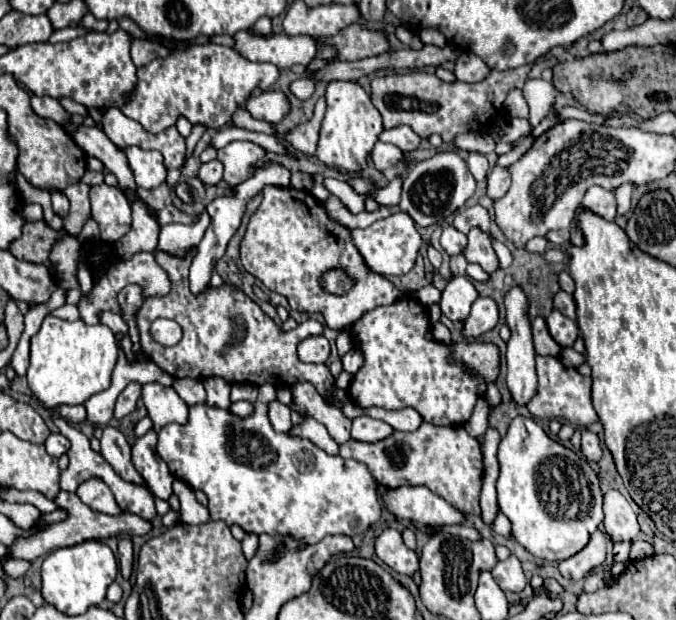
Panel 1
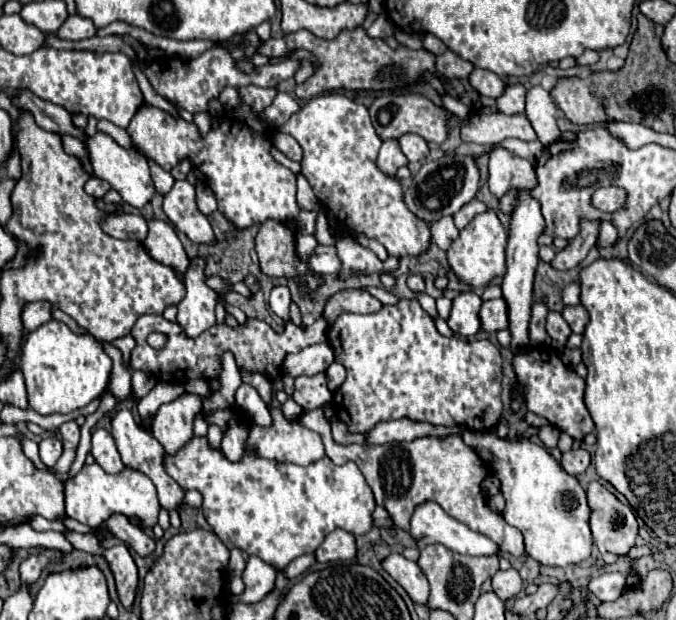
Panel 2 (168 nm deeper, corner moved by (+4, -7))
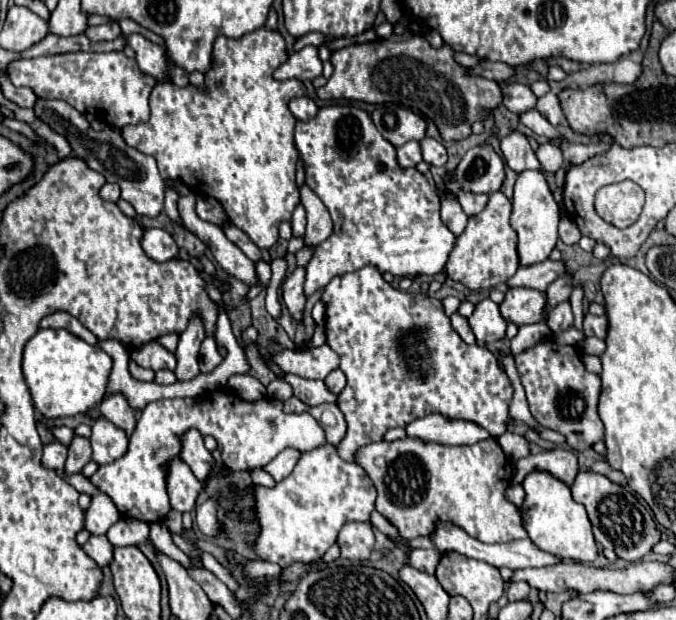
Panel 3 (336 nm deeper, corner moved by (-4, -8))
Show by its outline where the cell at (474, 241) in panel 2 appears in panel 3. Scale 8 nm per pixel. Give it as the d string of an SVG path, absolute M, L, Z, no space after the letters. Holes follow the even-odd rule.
M501 193L489 195L489 205L477 215L471 217L465 231L457 237L455 247L447 261L447 273L451 279L463 283L467 289L491 289L503 285L519 269L517 257L517 233L509 225L511 201Z

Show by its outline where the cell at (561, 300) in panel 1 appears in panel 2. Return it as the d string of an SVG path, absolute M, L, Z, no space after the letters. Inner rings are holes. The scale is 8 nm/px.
M565 306L563 318L569 322L569 326L575 334L583 334L585 324L589 322L589 314L583 306Z

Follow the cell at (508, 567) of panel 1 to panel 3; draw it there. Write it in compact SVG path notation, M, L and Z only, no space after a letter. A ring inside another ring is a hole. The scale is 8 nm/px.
M513 581L513 583L509 583L509 587L507 587L507 599L509 601L521 601L521 599L527 599L527 595L529 595L529 583L527 581Z

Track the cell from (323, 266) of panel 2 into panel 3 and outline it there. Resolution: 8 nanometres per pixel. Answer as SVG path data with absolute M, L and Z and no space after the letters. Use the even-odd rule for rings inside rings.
M327 105L309 121L297 121L295 145L305 161L305 181L325 203L333 219L333 233L315 247L313 259L307 265L305 297L323 289L335 275L357 271L365 265L375 265L381 273L389 271L395 277L437 275L453 249L455 235L439 219L439 197L419 171L407 171L397 165L395 147L383 139L367 111L351 105Z

